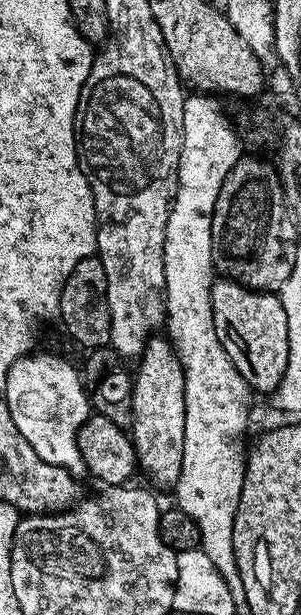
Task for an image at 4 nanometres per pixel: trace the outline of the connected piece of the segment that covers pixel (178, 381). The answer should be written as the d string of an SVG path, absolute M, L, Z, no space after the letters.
M151 337L133 371L132 441L138 466L158 486L177 487L184 464L184 372L177 352L165 337Z

